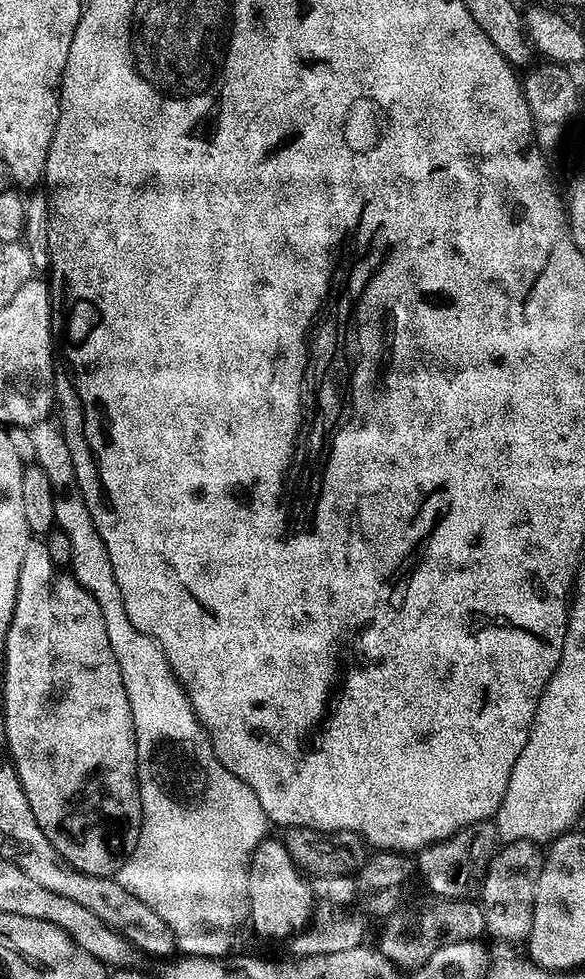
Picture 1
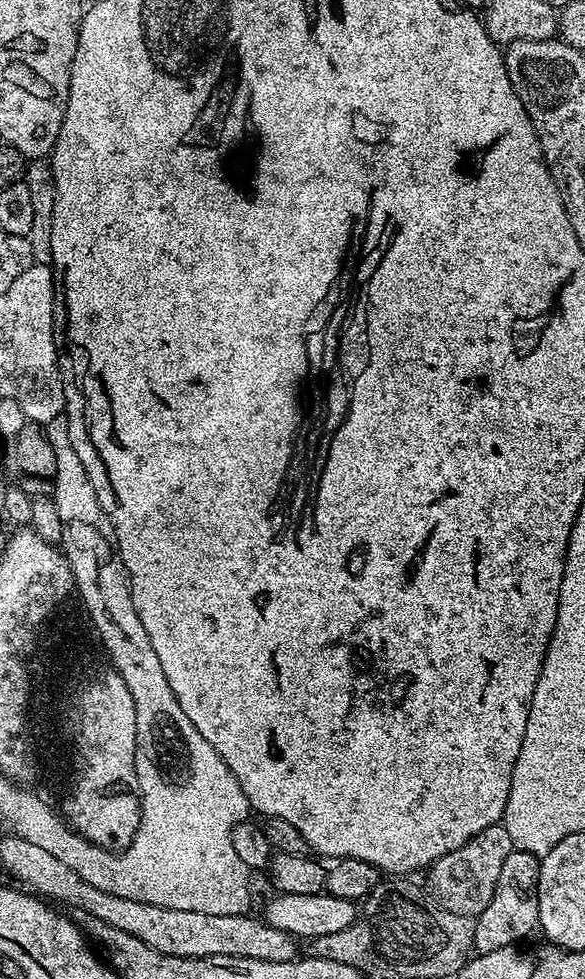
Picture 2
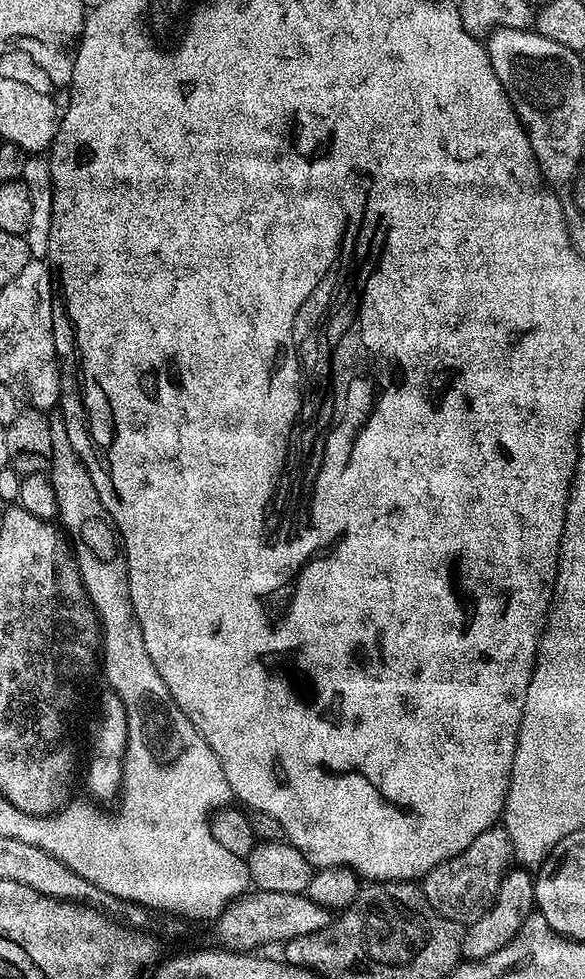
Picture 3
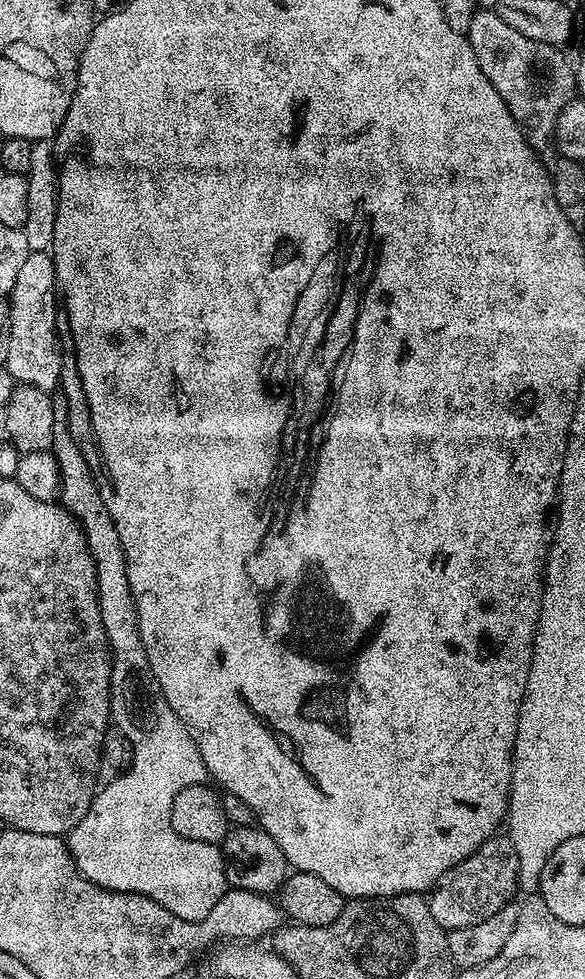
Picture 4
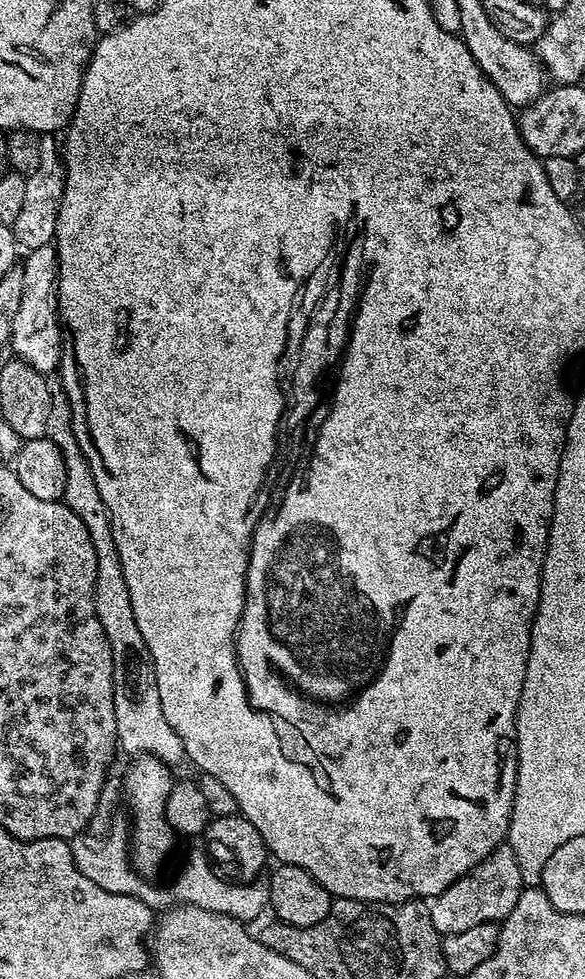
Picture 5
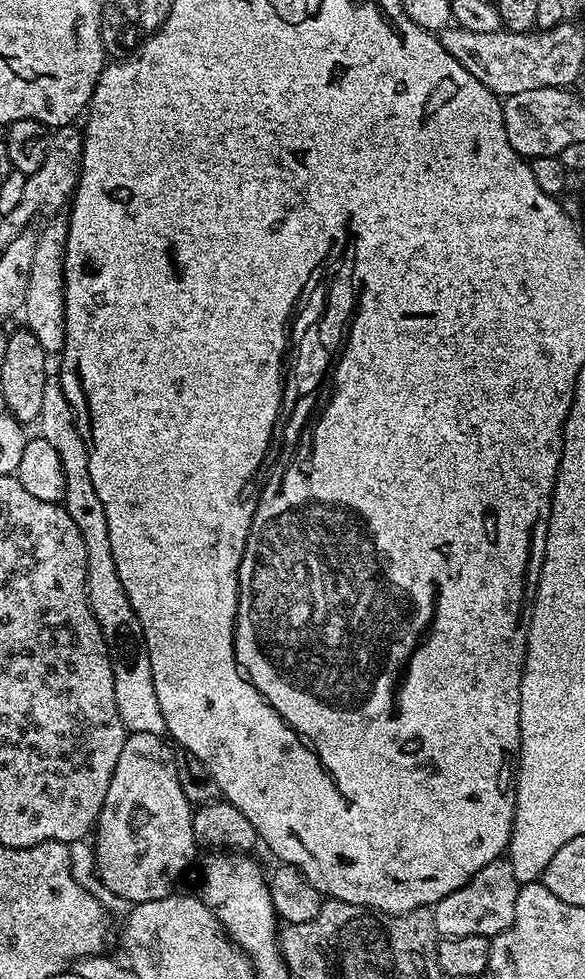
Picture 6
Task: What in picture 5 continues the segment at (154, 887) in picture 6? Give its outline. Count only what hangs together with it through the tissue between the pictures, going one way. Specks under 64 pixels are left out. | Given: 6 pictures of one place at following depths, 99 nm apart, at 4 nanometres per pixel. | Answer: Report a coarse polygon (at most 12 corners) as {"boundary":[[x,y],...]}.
{"boundary":[[137,755],[124,776],[130,863],[155,877],[178,841],[173,769]]}

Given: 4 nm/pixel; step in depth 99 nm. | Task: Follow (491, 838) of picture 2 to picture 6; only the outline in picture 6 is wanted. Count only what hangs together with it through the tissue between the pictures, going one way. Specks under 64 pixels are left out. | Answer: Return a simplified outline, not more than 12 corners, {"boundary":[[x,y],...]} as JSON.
{"boundary":[[490,862],[434,906],[441,937],[497,936],[520,884]]}

